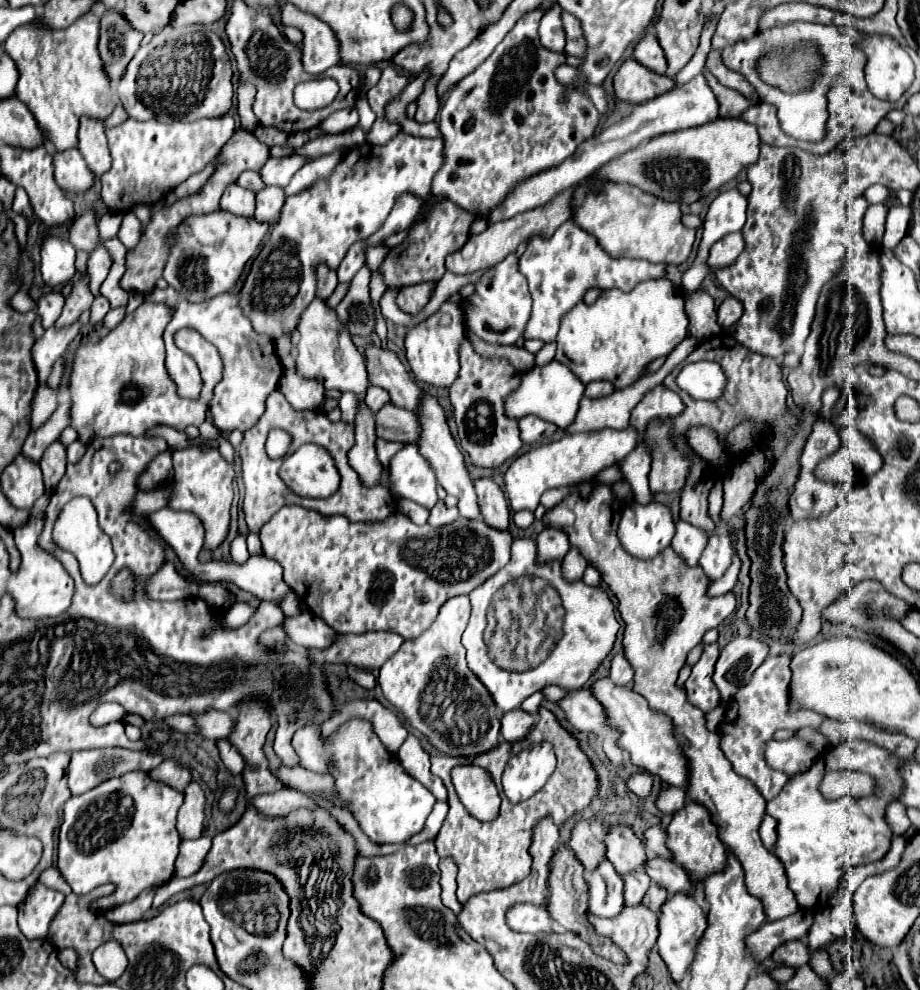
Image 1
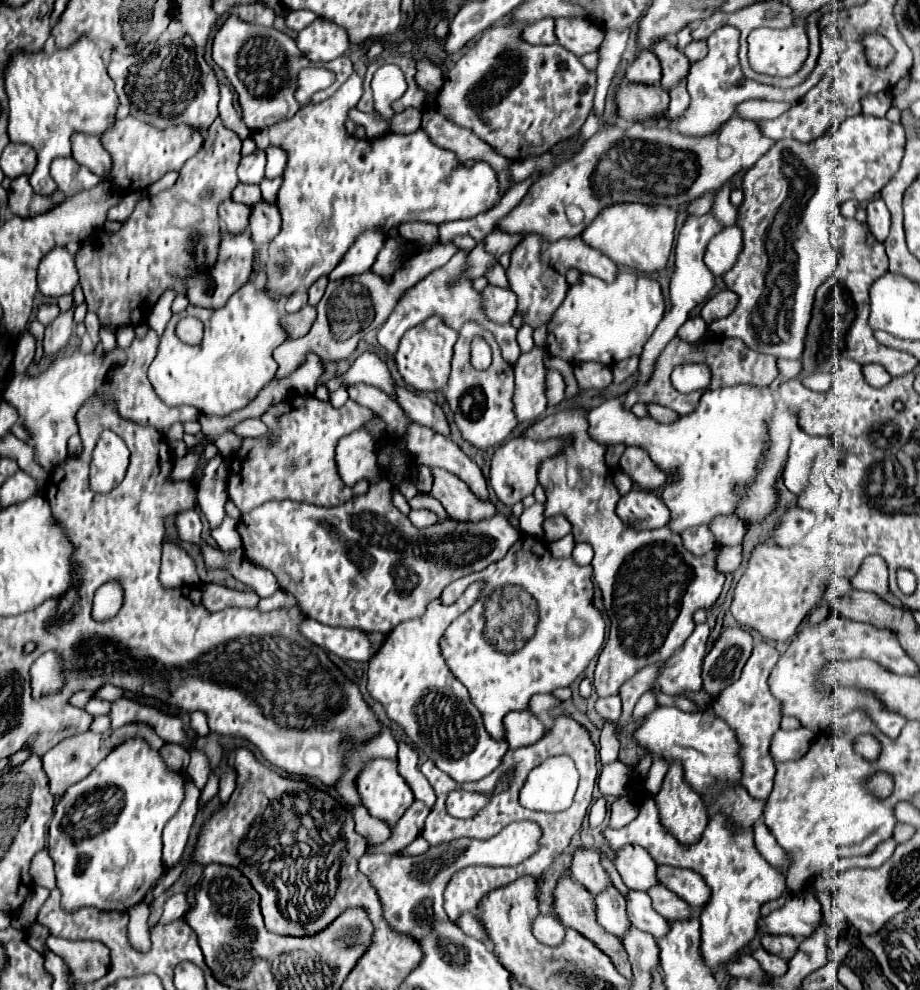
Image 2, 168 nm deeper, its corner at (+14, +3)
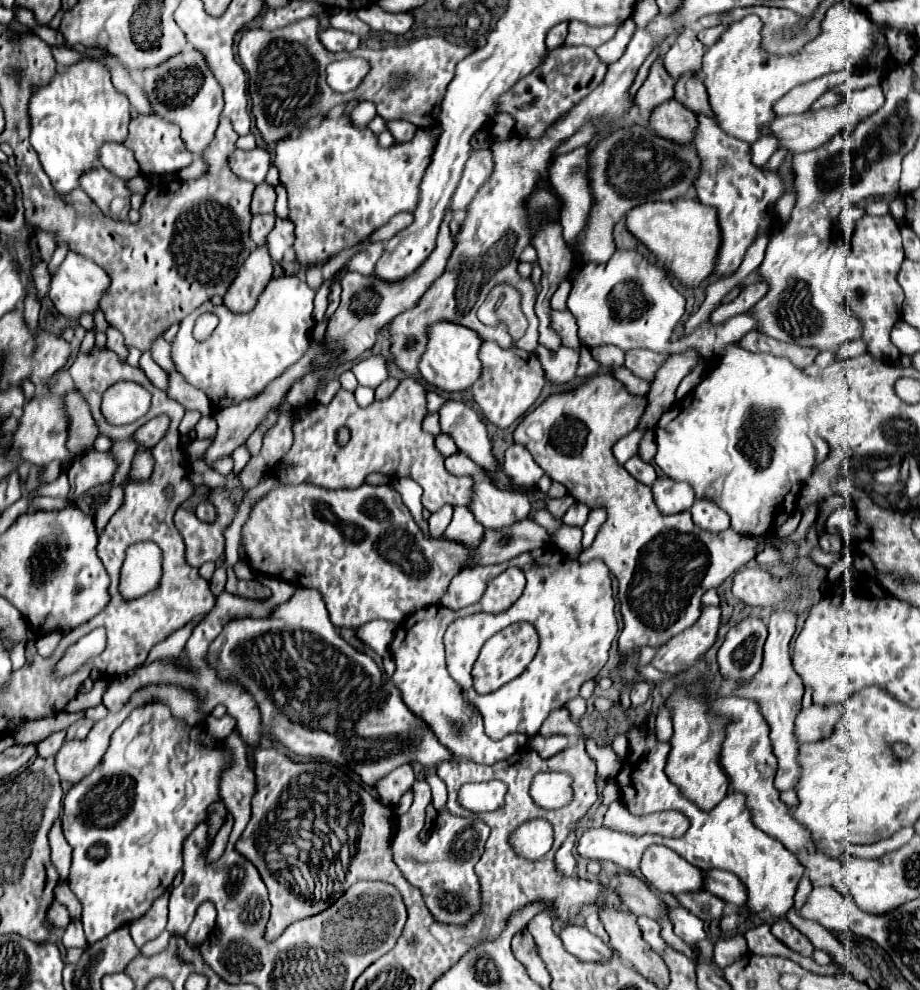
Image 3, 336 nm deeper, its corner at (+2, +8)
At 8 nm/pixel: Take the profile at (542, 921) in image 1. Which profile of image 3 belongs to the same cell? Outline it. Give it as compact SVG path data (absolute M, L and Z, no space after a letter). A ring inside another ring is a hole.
M566 925L560 933L560 939L566 951L570 951L582 961L602 965L602 963L608 963L612 957L612 949L604 941L600 941L596 935L592 935L586 927Z

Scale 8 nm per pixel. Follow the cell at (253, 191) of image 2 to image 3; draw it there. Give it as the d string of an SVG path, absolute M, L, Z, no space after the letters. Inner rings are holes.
M260 183L256 185L254 197L252 197L252 215L264 215L264 213L274 213L274 201L276 201L276 193L274 187L268 183Z

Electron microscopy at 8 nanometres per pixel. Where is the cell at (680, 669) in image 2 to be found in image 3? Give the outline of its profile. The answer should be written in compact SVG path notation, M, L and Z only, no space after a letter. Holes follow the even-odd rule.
M702 605L698 621L682 631L682 635L676 635L660 645L652 659L652 665L662 673L678 673L684 671L684 667L694 665L696 659L712 647L718 625L720 607Z

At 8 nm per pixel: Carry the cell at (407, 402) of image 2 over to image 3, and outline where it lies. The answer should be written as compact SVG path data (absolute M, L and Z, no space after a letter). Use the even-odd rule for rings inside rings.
M446 401L446 405L440 409L440 425L442 425L442 433L450 435L456 443L458 443L458 449L462 453L466 453L486 475L488 479L502 491L520 491L520 493L526 493L526 495L532 495L536 493L538 489L536 487L526 487L526 485L516 485L510 481L510 477L504 473L504 469L500 467L500 463L496 461L496 457L492 455L492 441L488 437L488 429L484 425L484 421L476 415L474 409L470 409L468 405L460 403L460 401Z

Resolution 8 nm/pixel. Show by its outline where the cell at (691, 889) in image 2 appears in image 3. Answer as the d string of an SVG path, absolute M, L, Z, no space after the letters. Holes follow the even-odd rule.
M710 869L704 871L706 879L704 879L704 889L712 891L714 895L718 895L720 899L724 899L726 903L732 903L736 907L742 907L748 899L746 887L744 883L732 875L730 871L718 871L718 869Z

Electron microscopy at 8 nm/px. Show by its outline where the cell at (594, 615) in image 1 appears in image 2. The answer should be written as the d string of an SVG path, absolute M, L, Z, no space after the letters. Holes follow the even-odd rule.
M522 536L516 546L508 550L508 554L484 568L482 572L474 572L446 586L442 592L442 602L456 602L464 590L472 582L484 582L484 590L464 614L460 614L442 636L442 656L452 670L452 674L468 688L470 698L478 706L484 726L492 738L502 740L502 718L510 710L526 710L532 694L552 692L560 686L570 686L590 664L590 660L600 652L604 644L604 620L600 612L594 608L594 584L592 584L592 568L578 568L572 558L558 560L550 554L548 546L536 536ZM504 584L522 586L528 590L540 608L540 622L534 638L514 654L502 654L494 650L484 638L484 616L482 604L486 596Z

